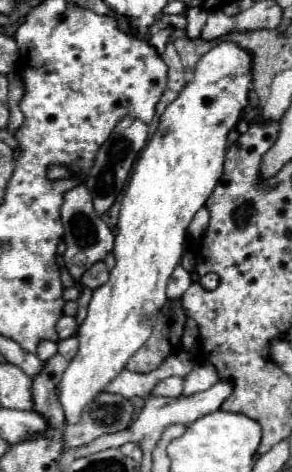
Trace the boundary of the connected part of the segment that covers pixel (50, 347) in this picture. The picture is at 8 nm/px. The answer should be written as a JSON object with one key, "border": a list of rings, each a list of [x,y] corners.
{"border":[[[40,342],[40,346],[38,346],[38,356],[40,356],[40,360],[44,362],[44,360],[50,360],[52,356],[56,356],[58,354],[58,346],[56,346],[56,342]]]}

